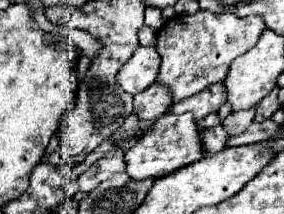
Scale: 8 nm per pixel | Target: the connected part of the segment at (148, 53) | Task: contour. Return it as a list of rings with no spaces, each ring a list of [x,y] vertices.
[[[138,47],[136,53],[122,65],[116,81],[126,93],[136,95],[156,81],[158,69],[160,55],[156,53],[156,47]]]

